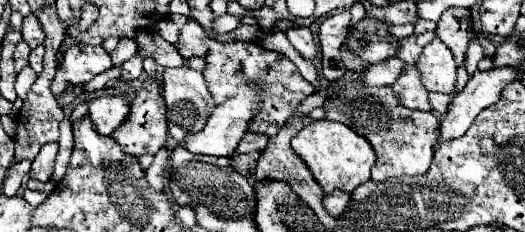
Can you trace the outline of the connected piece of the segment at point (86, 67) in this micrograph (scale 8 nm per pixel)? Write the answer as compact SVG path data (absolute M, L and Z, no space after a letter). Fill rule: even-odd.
M73 45L63 55L61 65L57 67L57 75L51 83L53 95L61 95L67 85L83 85L91 81L95 75L107 71L111 67L111 57L103 47L91 45Z

